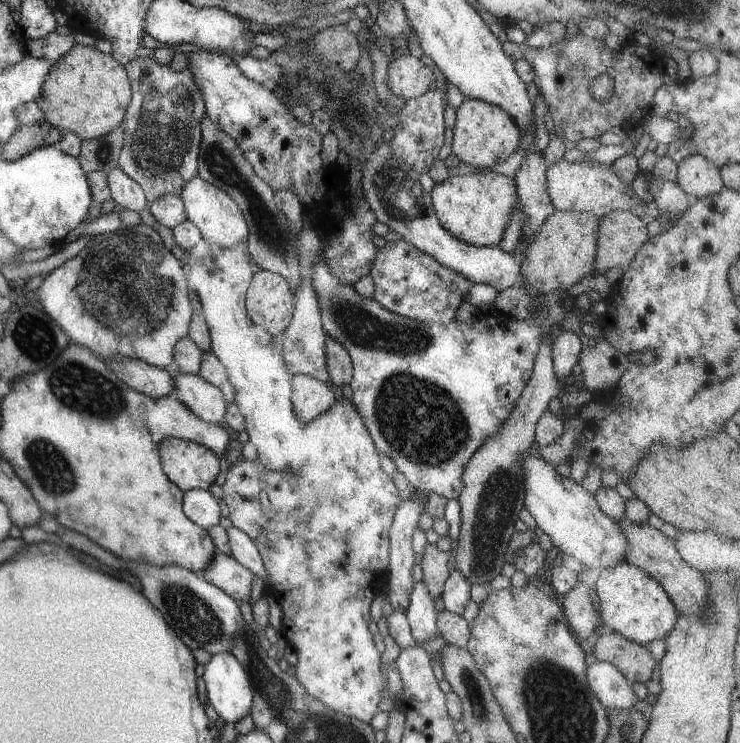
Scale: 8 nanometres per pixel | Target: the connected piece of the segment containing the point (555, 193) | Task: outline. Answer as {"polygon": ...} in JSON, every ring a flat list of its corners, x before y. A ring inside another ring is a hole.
{"polygon":[[560,159,550,163,546,170,546,192,554,206,554,210,570,212,570,210,587,210,608,216,612,210,630,210,634,215,644,216,648,202,637,195,634,190,634,180,629,184,622,181,616,174,613,164,593,164,587,160,582,162,568,162]]}

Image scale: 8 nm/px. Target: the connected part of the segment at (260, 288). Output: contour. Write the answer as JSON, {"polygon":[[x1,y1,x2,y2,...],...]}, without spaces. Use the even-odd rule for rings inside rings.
{"polygon":[[255,268,246,293,251,321,272,336,282,336,294,316,295,294,289,282,278,273]]}

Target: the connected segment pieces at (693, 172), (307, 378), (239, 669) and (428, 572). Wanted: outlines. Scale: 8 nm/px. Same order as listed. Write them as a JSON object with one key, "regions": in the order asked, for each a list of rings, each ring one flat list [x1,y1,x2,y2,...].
{"regions":[[[692,154,678,166,678,183,693,200,714,196,724,187,720,168,702,154]],[[296,374,292,381,292,402,296,418,307,424,332,408,339,392,325,382,306,374]],[[228,651,212,655,204,665,207,695,226,723,236,724,251,714,254,689,243,666]],[[427,543,424,548,424,556,420,562,423,570,422,580,434,600,440,598,444,583,450,576,450,571,448,571,450,555,449,551,440,551,436,543]]]}

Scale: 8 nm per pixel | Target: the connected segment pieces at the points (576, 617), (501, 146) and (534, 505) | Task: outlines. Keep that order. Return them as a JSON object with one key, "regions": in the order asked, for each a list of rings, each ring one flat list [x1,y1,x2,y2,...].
{"regions":[[[579,581,578,584,559,598,566,623,578,640,586,639,598,627,599,611,592,603,590,586]],[[465,98,456,109,453,129,452,154,472,166,472,168,490,168,498,162,504,162,519,146,521,131,512,116,500,106,492,102,484,102,482,98]],[[526,454,521,462,525,476,524,507,534,517,536,524,552,539,553,546,576,558,587,568,605,569,625,560,629,548,617,521,608,518,594,495,570,477,561,476,543,457]]]}

